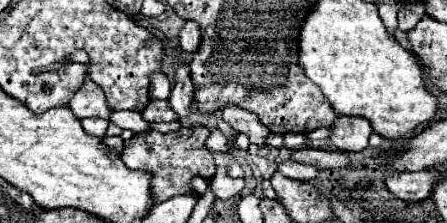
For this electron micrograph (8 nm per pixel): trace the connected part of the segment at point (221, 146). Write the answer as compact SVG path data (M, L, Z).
M211 129L209 137L207 137L207 149L211 153L227 153L229 151L229 141L219 129Z

